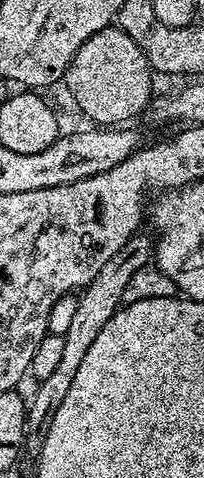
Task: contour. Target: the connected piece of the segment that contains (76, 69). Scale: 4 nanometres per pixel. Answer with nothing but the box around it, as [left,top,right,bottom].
[65,27,153,127]

